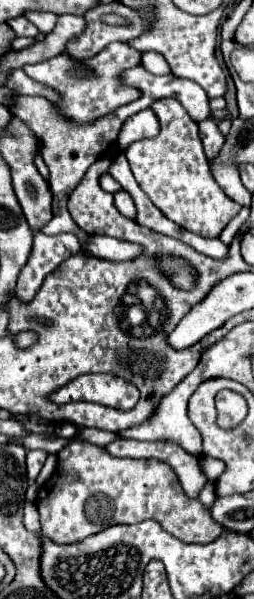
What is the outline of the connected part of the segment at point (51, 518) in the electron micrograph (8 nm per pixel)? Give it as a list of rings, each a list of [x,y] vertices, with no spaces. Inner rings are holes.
[[[72,441],[58,453],[58,467],[40,487],[36,507],[44,535],[56,543],[76,543],[110,525],[146,519],[154,519],[184,543],[210,543],[224,533],[224,527],[210,517],[208,507],[184,495],[176,471],[168,463],[156,459],[118,459],[84,441]]]

